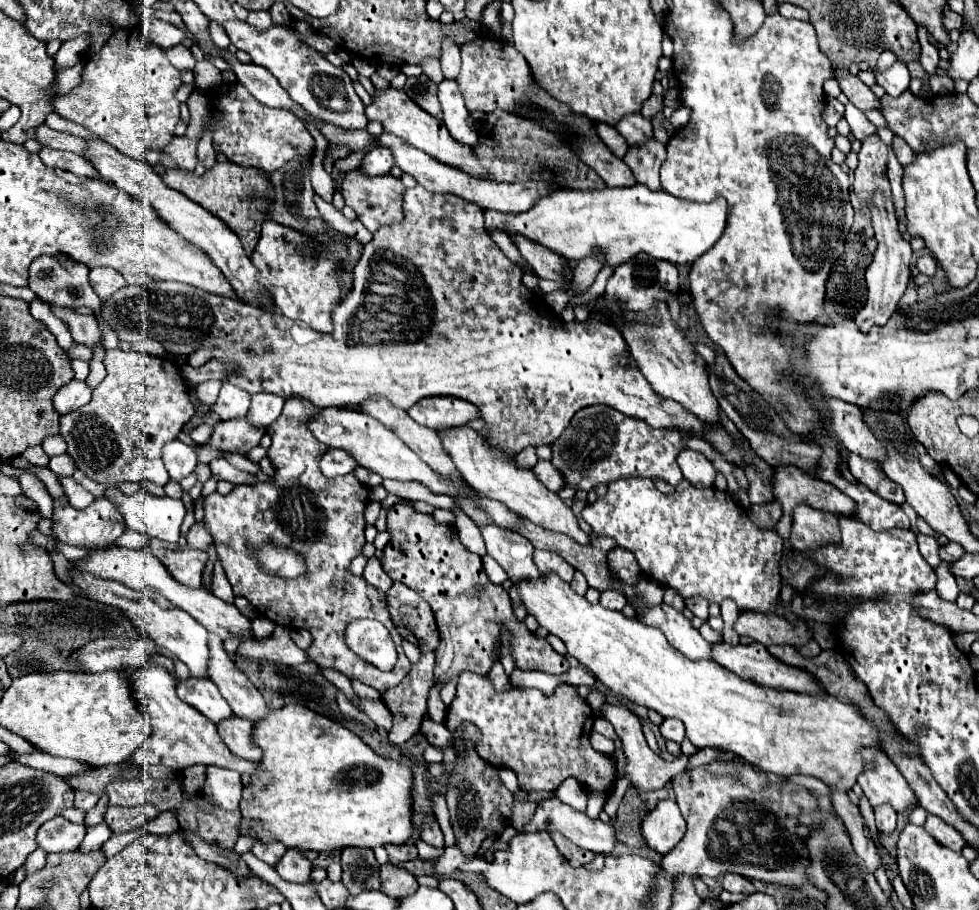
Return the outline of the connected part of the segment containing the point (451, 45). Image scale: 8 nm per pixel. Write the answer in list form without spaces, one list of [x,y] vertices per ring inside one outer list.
[[[450,39],[442,44],[440,57],[441,70],[447,79],[456,79],[461,69],[460,48]]]

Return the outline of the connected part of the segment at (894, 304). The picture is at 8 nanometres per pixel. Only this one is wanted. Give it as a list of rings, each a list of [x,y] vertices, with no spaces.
[[[884,179],[880,183],[880,189],[874,195],[872,201],[872,227],[878,239],[878,249],[874,251],[874,261],[866,269],[866,285],[868,285],[868,301],[860,307],[854,321],[860,327],[862,333],[870,331],[870,327],[882,327],[886,321],[898,311],[898,301],[906,291],[906,285],[910,281],[910,259],[912,259],[912,247],[898,231],[898,219],[894,215],[892,195],[890,195],[890,183]]]

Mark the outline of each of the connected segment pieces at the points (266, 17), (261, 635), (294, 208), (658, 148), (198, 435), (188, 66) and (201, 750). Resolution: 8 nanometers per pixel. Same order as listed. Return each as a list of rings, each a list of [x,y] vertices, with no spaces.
[[[250,11],[246,21],[252,23],[259,31],[264,31],[270,27],[272,17],[270,17],[270,11]]]
[[[258,615],[256,619],[252,619],[252,629],[254,629],[254,637],[256,637],[258,641],[262,641],[262,639],[266,639],[266,637],[272,635],[272,631],[274,631],[274,621],[270,621],[270,619],[264,617],[264,615]]]
[[[298,155],[298,159],[292,159],[290,163],[286,163],[284,167],[280,167],[278,171],[274,171],[270,175],[270,181],[274,185],[274,191],[276,191],[276,199],[274,199],[274,205],[272,205],[272,221],[276,223],[282,223],[286,227],[292,227],[296,231],[308,231],[308,233],[314,233],[314,231],[328,231],[328,233],[336,233],[334,229],[330,229],[316,205],[314,205],[314,189],[312,189],[312,183],[310,183],[310,169],[312,169],[312,157],[306,157],[306,155]]]
[[[650,139],[644,145],[630,147],[628,153],[624,155],[624,161],[628,163],[628,167],[632,167],[636,181],[650,189],[660,189],[658,171],[664,159],[666,159],[666,147],[660,145],[656,139]]]
[[[202,423],[202,425],[198,425],[198,427],[192,431],[192,435],[190,435],[190,437],[192,437],[196,443],[206,443],[206,441],[210,439],[212,431],[214,431],[214,427],[212,427],[212,425]]]
[[[174,45],[172,49],[166,49],[166,55],[170,59],[170,63],[174,67],[178,67],[180,71],[192,71],[196,65],[194,55],[190,53],[190,49],[186,49],[184,45]]]
[[[146,663],[142,669],[134,671],[132,679],[134,679],[136,697],[140,701],[140,709],[144,711],[144,715],[148,717],[150,727],[152,727],[150,739],[136,751],[132,763],[140,765],[140,767],[166,765],[166,767],[174,767],[174,769],[186,769],[190,765],[202,763],[202,765],[234,769],[238,773],[248,773],[248,775],[260,773],[258,763],[250,763],[248,759],[238,759],[238,755],[234,755],[222,743],[222,739],[216,731],[216,725],[210,723],[210,719],[198,715],[198,711],[194,711],[194,707],[186,707],[186,703],[182,703],[182,699],[178,699],[176,683],[168,675],[166,669]]]

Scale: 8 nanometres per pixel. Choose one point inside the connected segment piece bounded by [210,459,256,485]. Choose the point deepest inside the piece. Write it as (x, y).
(221, 469)

